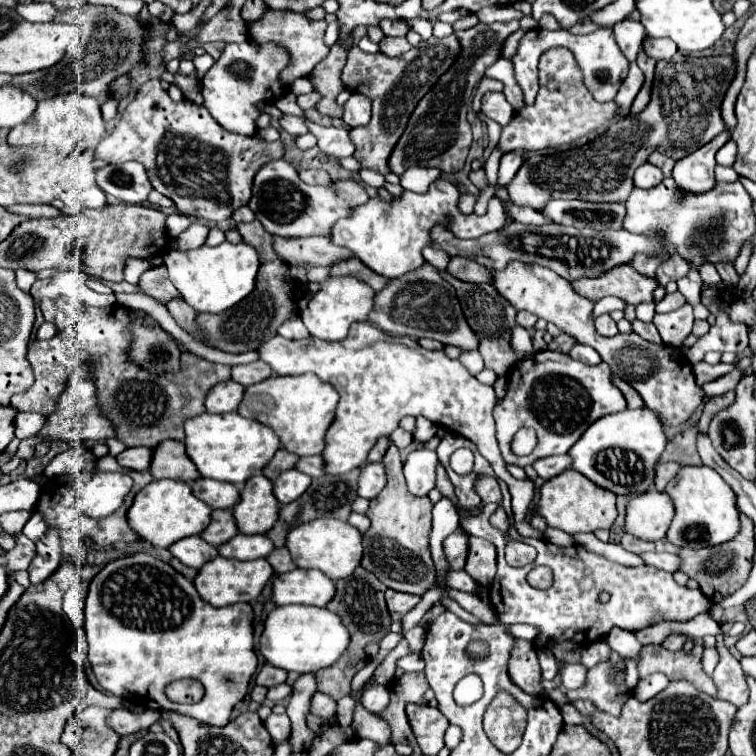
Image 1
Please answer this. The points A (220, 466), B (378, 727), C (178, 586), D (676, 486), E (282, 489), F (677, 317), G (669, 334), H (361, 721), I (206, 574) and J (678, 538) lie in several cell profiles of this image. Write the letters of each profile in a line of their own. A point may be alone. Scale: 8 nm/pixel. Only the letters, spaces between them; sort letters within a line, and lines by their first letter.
A
B H
C
D J
E
F G
I

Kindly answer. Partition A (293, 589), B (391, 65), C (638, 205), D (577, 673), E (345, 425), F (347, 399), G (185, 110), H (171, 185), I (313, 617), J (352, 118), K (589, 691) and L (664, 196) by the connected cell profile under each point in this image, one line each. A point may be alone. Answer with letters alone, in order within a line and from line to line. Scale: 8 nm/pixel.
A
B
C L
D
E F
G H
I
J
K

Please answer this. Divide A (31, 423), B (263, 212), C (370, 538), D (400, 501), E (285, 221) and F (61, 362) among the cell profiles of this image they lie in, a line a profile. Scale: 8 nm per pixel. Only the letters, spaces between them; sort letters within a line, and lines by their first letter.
A
B E
C D
F

